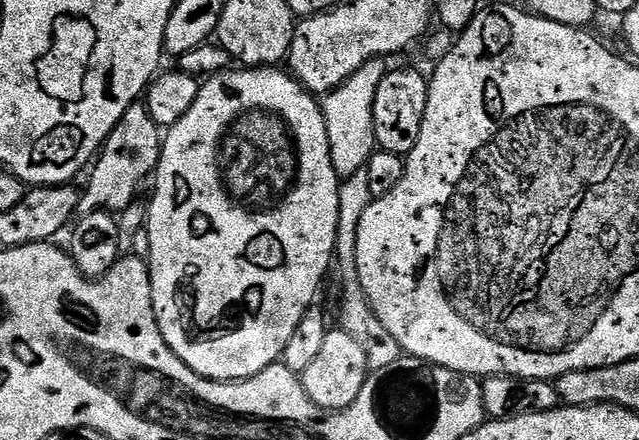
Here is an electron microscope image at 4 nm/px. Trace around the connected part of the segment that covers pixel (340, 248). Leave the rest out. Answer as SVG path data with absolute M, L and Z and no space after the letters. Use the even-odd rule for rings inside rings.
M361 170L356 172L356 176L345 179L338 187L338 195L340 196L340 216L338 217L336 270L342 273L342 311L338 314L339 320L342 321L339 322L340 328L344 332L348 332L348 336L352 336L364 348L371 371L392 368L392 364L396 364L396 360L400 360L404 356L404 351L400 348L400 344L396 344L396 340L392 340L388 328L384 328L384 324L380 324L380 316L376 316L376 312L366 299L366 293L360 284L356 268L356 232L360 228L360 219L364 217L364 212L374 201L366 171Z

